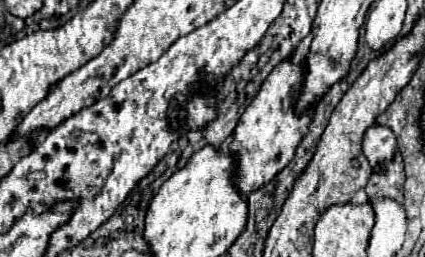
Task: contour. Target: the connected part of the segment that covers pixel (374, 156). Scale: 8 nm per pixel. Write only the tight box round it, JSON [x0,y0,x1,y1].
[363,125,399,171]

